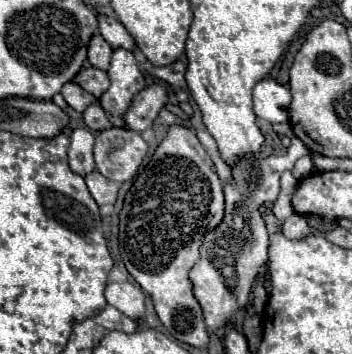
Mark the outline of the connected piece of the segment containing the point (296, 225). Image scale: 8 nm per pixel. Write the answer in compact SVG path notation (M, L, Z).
M292 214L290 218L284 220L282 232L284 232L284 236L290 238L290 240L300 240L300 238L304 238L304 236L310 234L310 226L308 226L308 222L306 222L304 216Z

